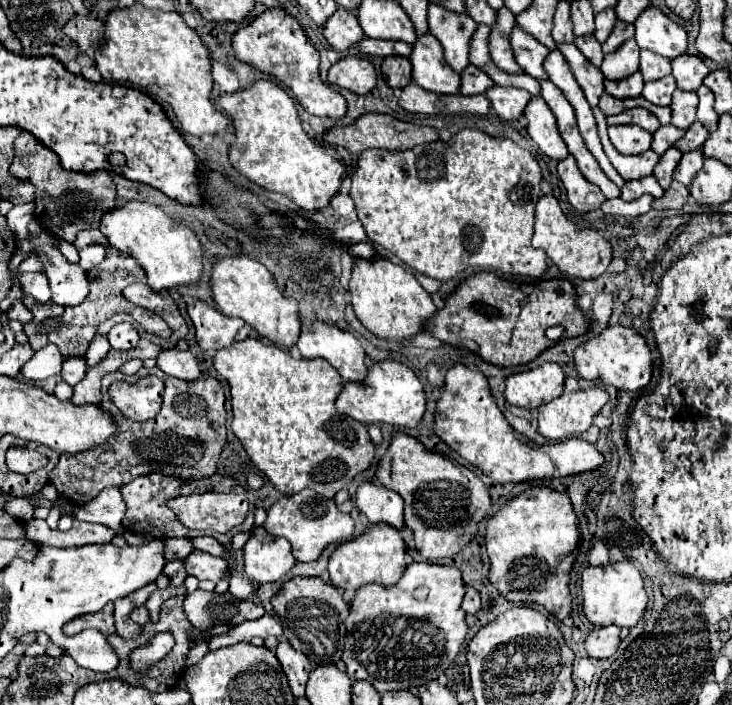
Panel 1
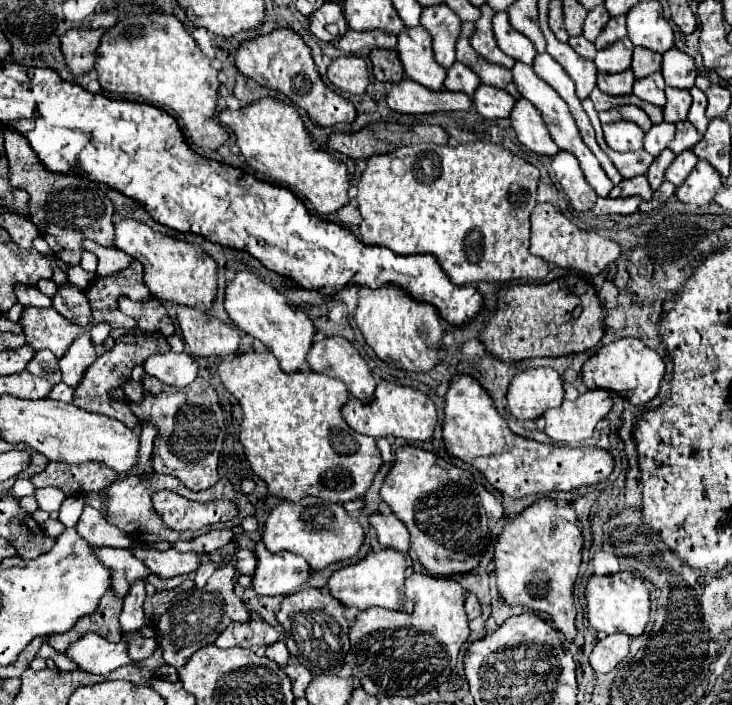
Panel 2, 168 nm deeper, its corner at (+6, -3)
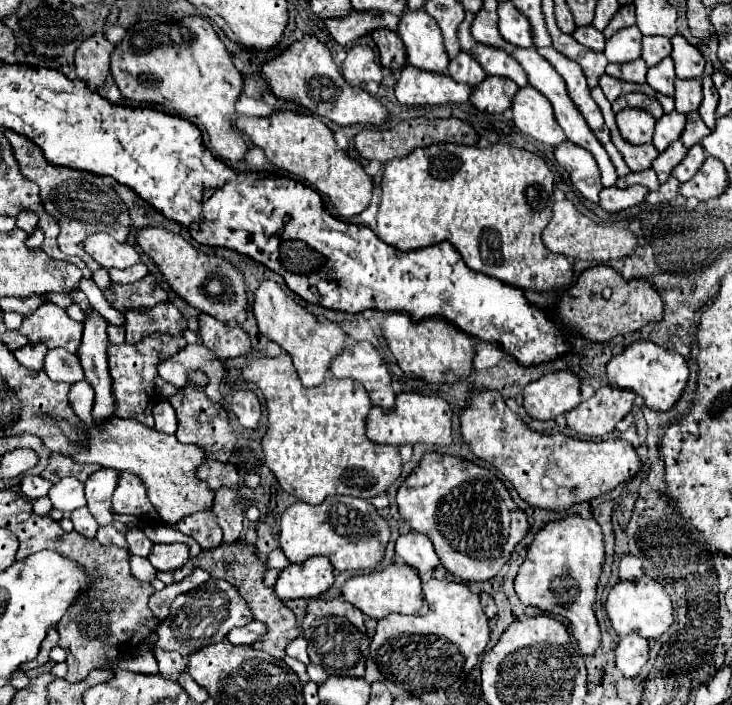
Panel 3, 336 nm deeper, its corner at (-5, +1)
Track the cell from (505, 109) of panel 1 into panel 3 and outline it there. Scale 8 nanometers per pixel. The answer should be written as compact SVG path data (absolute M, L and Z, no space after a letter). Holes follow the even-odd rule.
M487 76L481 84L477 84L471 92L471 104L477 110L491 112L491 114L501 114L511 106L511 96L519 88L515 82L503 76Z

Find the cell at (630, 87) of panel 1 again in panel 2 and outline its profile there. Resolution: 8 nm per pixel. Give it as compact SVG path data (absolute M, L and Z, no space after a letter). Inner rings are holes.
M624 70L618 74L598 74L598 88L604 94L610 96L624 96L632 94L632 84L634 84L634 74L632 70Z

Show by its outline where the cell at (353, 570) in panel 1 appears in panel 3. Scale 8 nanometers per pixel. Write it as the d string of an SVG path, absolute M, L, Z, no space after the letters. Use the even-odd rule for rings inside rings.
M395 562L393 566L381 572L371 572L365 576L349 578L343 584L343 598L373 620L385 618L385 614L419 614L425 604L419 574L403 562Z

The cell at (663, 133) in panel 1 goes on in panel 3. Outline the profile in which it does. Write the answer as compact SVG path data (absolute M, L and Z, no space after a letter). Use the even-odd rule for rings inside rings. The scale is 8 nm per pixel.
M677 110L669 112L669 114L663 114L659 120L657 120L657 126L655 126L655 134L653 134L653 144L659 152L663 152L671 142L679 140L681 132L685 128L685 116L679 114Z

